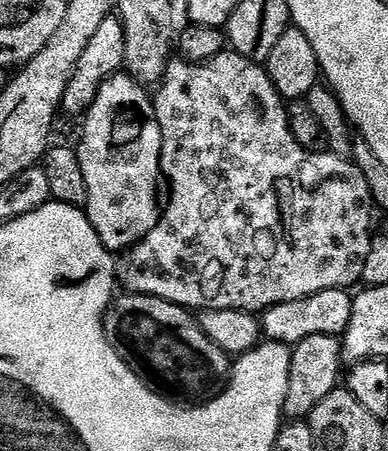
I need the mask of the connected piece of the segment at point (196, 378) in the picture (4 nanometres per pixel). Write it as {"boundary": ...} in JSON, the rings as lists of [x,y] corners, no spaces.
{"boundary":[[[124,294],[113,299],[108,312],[104,316],[104,337],[110,342],[110,346],[114,350],[114,354],[118,354],[118,358],[122,358],[122,362],[126,362],[126,366],[130,366],[130,370],[138,379],[144,381],[147,388],[151,388],[153,392],[163,396],[165,400],[172,401],[173,404],[182,404],[185,406],[199,406],[213,400],[214,397],[219,396],[224,391],[229,375],[232,370],[233,361],[230,359],[228,353],[222,350],[222,346],[214,346],[214,342],[210,342],[210,338],[206,338],[206,334],[200,326],[200,321],[189,309],[178,306],[174,302],[166,302],[157,296],[134,296],[131,294]]]}

